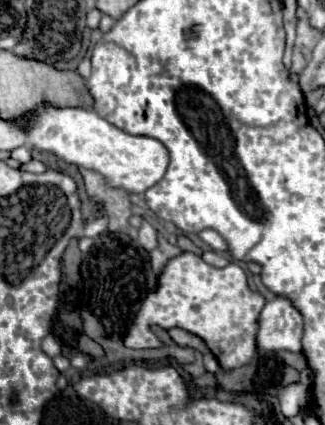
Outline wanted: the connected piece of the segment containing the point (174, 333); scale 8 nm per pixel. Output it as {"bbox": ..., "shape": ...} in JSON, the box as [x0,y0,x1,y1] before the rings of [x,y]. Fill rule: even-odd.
{"bbox":[169,329,203,351],"shape":[[[171,329],[169,335],[171,335],[171,339],[173,339],[179,347],[193,347],[193,349],[203,351],[203,349],[201,349],[201,347],[203,347],[203,341],[201,341],[197,335],[193,335],[193,333],[187,333],[187,331],[183,331],[183,329]]]}

